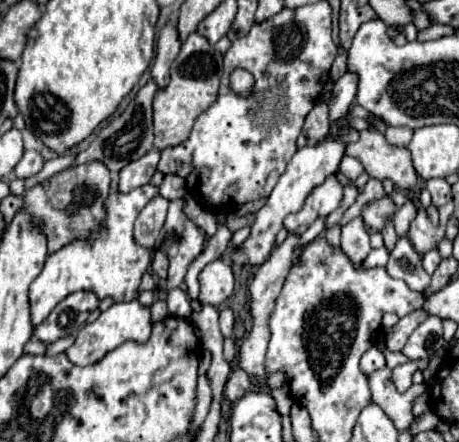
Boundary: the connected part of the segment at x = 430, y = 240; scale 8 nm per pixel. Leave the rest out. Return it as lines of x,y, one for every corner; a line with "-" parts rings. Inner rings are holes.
417,209
417,217
411,221
411,227
409,227
409,233
407,233
409,241
413,243
415,251
417,253
427,253
429,249
435,249
439,239
443,237
443,229
435,227
429,217
427,217
427,211
425,209

